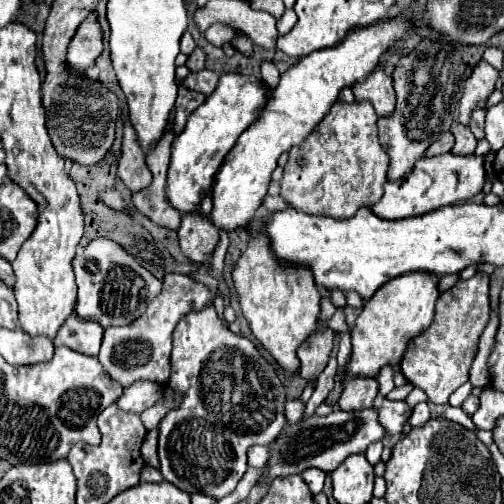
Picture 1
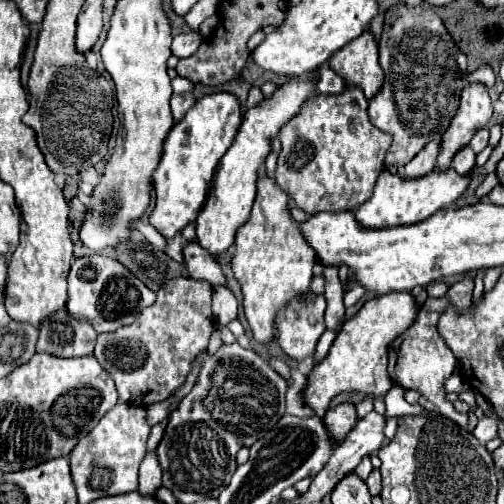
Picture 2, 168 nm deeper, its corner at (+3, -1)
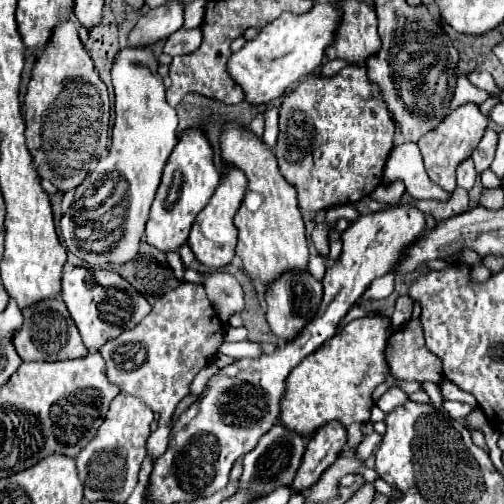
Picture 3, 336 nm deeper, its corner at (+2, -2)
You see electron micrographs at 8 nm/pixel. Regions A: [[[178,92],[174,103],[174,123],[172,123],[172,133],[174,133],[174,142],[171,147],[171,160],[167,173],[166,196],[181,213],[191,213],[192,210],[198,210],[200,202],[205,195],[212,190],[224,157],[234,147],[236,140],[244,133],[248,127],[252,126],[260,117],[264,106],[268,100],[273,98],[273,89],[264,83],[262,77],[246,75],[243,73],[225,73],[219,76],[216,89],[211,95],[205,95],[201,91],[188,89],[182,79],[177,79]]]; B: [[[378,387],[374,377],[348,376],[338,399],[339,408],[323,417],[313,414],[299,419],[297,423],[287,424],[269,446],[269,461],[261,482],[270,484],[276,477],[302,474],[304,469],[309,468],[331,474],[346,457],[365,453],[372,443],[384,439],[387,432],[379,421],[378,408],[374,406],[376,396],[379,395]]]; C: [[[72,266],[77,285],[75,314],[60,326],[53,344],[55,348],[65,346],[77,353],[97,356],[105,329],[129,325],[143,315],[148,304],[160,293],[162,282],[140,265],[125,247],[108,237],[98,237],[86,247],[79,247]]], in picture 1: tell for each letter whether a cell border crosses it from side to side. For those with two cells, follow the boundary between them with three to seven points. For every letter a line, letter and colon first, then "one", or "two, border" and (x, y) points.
A: two, border (206, 95), (203, 102), (187, 117), (183, 129), (177, 135), (177, 138)
B: two, border (373, 405), (353, 411), (339, 408)
C: two, border (75, 314), (81, 318), (94, 320), (104, 329)

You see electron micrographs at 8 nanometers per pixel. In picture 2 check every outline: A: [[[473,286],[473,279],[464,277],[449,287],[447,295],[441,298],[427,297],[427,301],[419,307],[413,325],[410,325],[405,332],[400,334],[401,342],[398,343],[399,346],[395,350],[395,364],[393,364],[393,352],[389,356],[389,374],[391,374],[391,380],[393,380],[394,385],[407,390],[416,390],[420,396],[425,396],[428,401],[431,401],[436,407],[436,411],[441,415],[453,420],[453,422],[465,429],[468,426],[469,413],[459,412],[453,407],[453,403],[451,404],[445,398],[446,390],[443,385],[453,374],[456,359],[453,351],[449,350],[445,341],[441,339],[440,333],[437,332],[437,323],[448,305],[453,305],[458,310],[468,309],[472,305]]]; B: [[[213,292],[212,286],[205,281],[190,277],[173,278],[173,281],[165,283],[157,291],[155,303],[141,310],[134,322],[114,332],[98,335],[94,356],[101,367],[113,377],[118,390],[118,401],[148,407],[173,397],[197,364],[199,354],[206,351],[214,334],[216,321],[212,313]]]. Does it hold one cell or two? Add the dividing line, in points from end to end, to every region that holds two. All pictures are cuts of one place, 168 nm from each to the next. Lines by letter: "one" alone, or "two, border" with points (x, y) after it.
A: one
B: one

